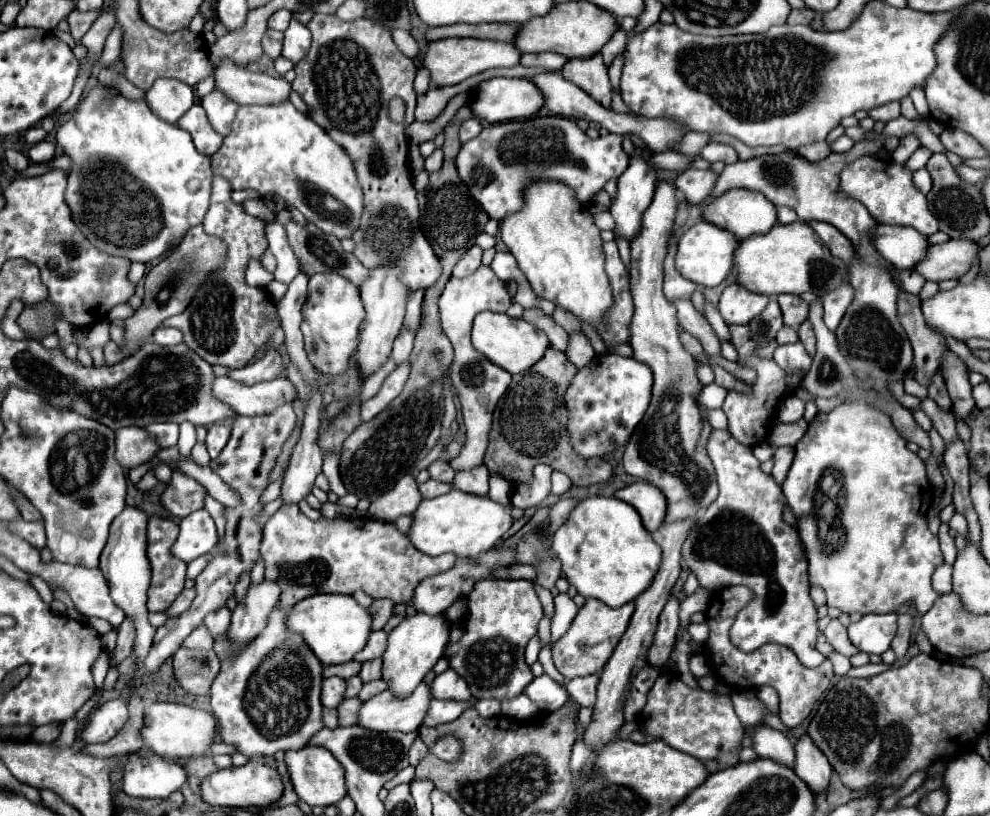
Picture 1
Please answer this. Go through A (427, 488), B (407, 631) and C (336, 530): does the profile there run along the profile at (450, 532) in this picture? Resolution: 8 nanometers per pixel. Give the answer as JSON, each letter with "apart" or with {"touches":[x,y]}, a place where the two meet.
{"A":{"touches":[438,496]},"B":"apart","C":{"touches":[428,554]}}

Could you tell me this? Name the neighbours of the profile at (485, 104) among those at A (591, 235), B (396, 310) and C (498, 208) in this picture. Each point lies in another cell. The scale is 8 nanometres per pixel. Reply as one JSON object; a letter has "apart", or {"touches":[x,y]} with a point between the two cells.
{"A":"apart","B":"apart","C":{"touches":[510,120]}}

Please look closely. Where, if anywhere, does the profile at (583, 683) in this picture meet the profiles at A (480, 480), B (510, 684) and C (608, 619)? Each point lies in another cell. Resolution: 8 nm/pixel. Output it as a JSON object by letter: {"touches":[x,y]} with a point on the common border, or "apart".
{"A":"apart","B":"apart","C":{"touches":[583,675]}}

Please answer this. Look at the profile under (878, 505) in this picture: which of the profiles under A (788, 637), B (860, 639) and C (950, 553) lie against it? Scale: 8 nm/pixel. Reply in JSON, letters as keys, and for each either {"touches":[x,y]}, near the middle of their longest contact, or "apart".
{"A":{"touches":[805,554]},"B":{"touches":[879,613]},"C":{"touches":[940,548]}}

